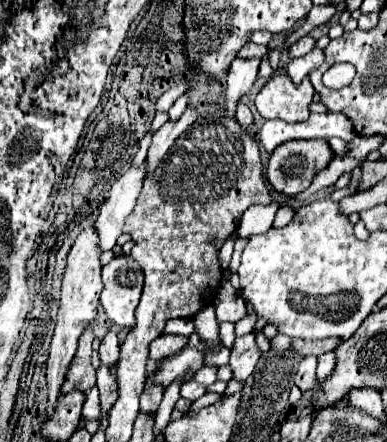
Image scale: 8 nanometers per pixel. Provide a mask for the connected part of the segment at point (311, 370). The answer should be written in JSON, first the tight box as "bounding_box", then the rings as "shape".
{"bounding_box":[296,356,316,392],"shape":[[[306,356],[296,372],[296,386],[306,392],[312,390],[316,384],[316,356]]]}

